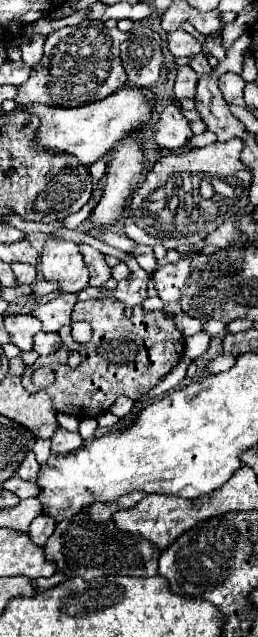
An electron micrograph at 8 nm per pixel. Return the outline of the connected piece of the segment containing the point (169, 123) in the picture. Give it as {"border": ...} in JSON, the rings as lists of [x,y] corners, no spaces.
{"border":[[[167,104],[163,108],[159,120],[153,126],[153,134],[155,134],[155,142],[161,148],[169,148],[169,150],[179,148],[187,140],[193,138],[191,124],[181,114],[181,106],[177,106],[177,104]]]}

